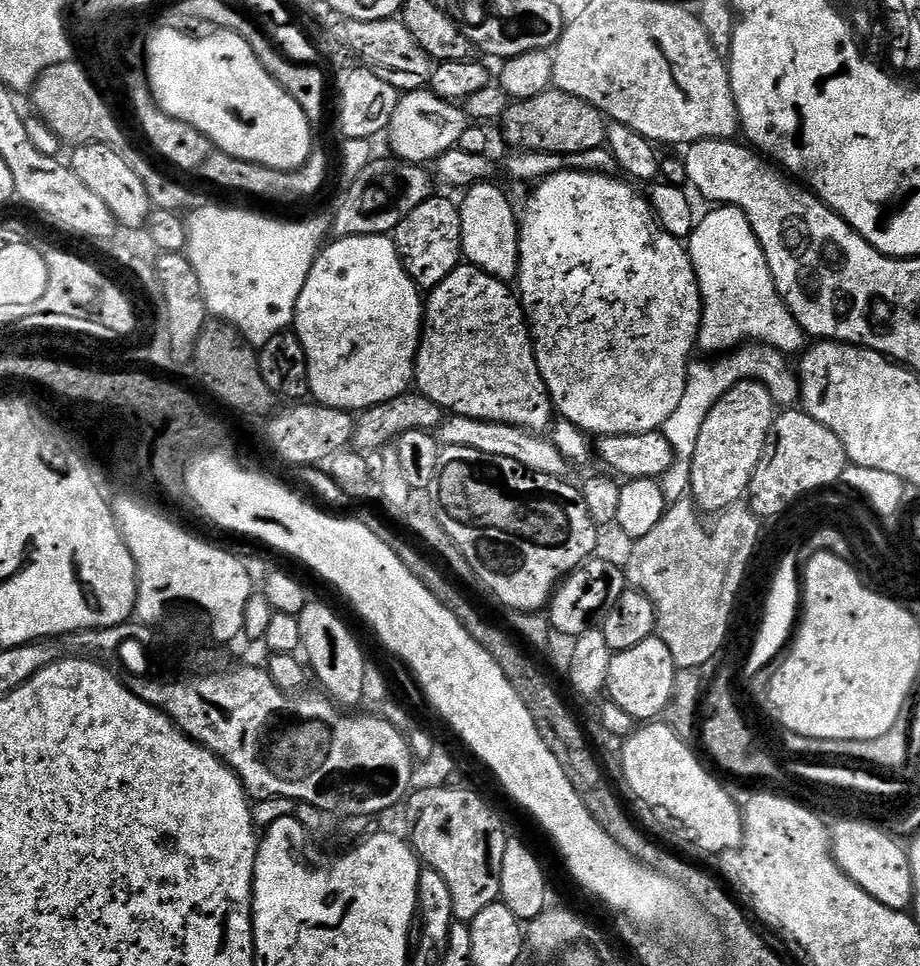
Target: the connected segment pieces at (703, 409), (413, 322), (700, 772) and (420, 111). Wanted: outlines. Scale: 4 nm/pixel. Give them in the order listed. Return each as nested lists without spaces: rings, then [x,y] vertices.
[[[745,342],[731,352],[721,355],[719,358],[700,358],[688,365],[688,377],[686,378],[686,394],[682,394],[682,402],[678,402],[678,410],[666,418],[662,429],[664,437],[670,442],[670,446],[676,454],[677,460],[666,475],[660,477],[659,482],[668,501],[675,502],[685,499],[691,493],[690,474],[692,473],[692,455],[694,446],[698,442],[698,433],[702,430],[702,422],[706,422],[706,414],[714,410],[718,398],[726,394],[738,382],[757,380],[774,398],[774,402],[781,409],[792,410],[797,407],[800,398],[799,375],[788,365],[789,357],[779,352],[769,344],[757,344]]]
[[[341,236],[325,243],[316,257],[310,270],[310,278],[306,278],[306,286],[302,286],[302,294],[298,298],[294,331],[306,350],[308,359],[308,387],[315,403],[326,408],[342,408],[345,410],[367,410],[375,404],[386,402],[395,396],[403,396],[413,387],[416,374],[416,355],[420,349],[420,334],[424,331],[425,297],[422,290],[410,278],[404,268],[402,258],[396,249],[396,241],[387,236]]]
[[[652,722],[647,726],[637,727],[635,731],[633,731],[631,735],[629,735],[628,738],[623,741],[622,746],[624,746],[624,749],[622,749],[620,752],[620,764],[622,767],[624,767],[624,780],[626,783],[628,783],[629,790],[632,791],[633,794],[636,795],[646,807],[653,808],[653,810],[656,812],[661,812],[661,814],[668,820],[673,820],[673,822],[680,827],[681,834],[684,835],[685,838],[688,839],[689,842],[692,843],[693,846],[700,852],[716,852],[715,854],[723,854],[731,850],[731,848],[740,847],[744,838],[744,818],[742,815],[741,805],[739,803],[735,804],[735,802],[732,801],[731,794],[728,793],[727,790],[724,789],[723,786],[720,785],[719,782],[716,781],[715,778],[712,777],[702,765],[700,765],[699,758],[696,757],[690,749],[688,749],[691,747],[689,747],[686,741],[684,741],[682,738],[678,738],[676,731],[668,727],[668,725],[663,722]]]
[[[431,90],[406,92],[401,95],[398,110],[394,110],[394,118],[388,124],[386,139],[392,143],[391,155],[395,159],[403,160],[405,164],[424,166],[457,147],[468,127],[470,117],[459,103],[443,100]]]

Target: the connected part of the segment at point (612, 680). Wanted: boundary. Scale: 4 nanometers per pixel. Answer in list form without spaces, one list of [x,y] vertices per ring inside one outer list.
[[[653,634],[646,638],[646,642],[638,642],[638,646],[633,646],[631,650],[622,650],[613,655],[609,664],[606,692],[611,703],[622,706],[622,710],[626,710],[626,714],[630,714],[633,721],[652,722],[668,707],[677,671],[666,642]]]

